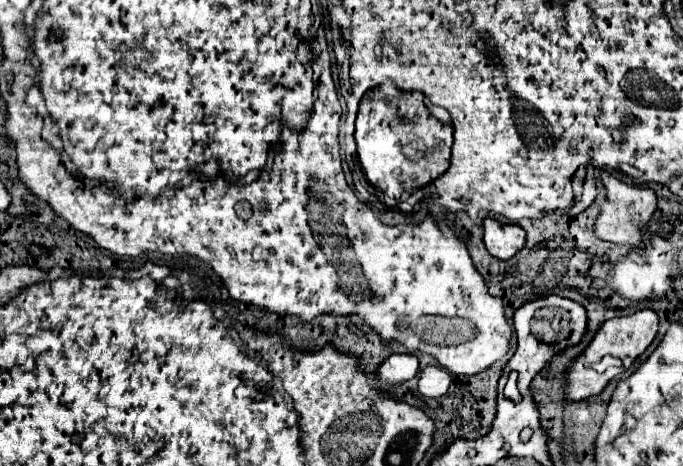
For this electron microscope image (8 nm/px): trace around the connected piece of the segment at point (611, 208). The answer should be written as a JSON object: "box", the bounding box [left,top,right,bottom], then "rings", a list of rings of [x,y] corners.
{"box":[594,172,656,246],"rings":[[[608,172],[600,174],[602,184],[606,188],[606,200],[604,200],[604,208],[598,214],[596,222],[594,222],[594,232],[600,240],[608,240],[614,244],[628,244],[628,246],[642,246],[642,236],[640,236],[640,228],[650,220],[650,216],[656,210],[656,196],[652,190],[648,188],[638,188],[638,186],[628,186],[624,182],[620,182],[618,178],[614,178]]]}

